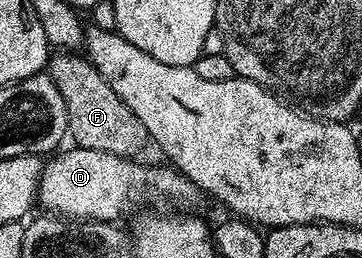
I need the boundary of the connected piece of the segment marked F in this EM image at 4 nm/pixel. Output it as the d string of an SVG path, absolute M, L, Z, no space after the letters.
M57 52L49 59L47 67L49 79L59 88L59 96L63 96L63 104L67 104L70 139L83 148L95 148L99 152L111 152L120 158L133 158L151 139L147 128L139 121L139 116L115 96L115 91L107 80L88 60L77 52Z

